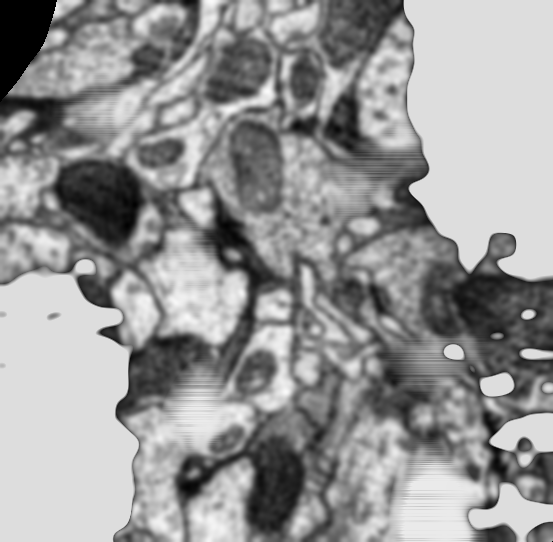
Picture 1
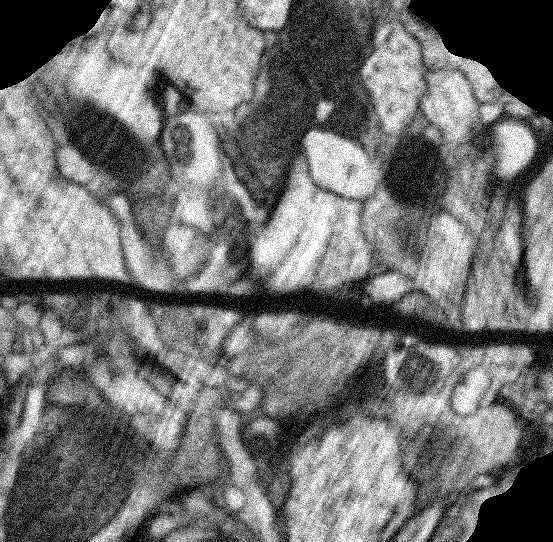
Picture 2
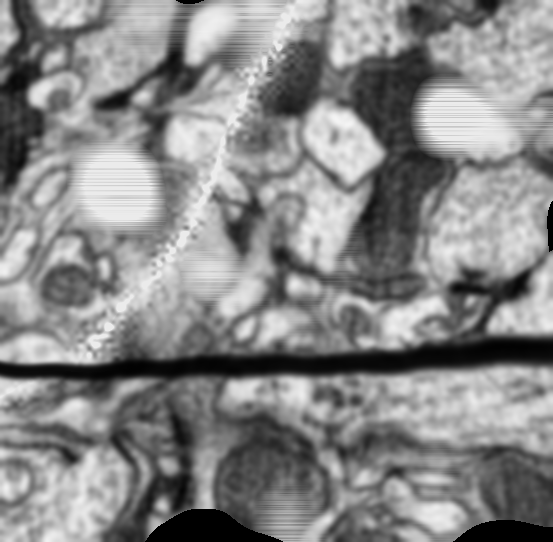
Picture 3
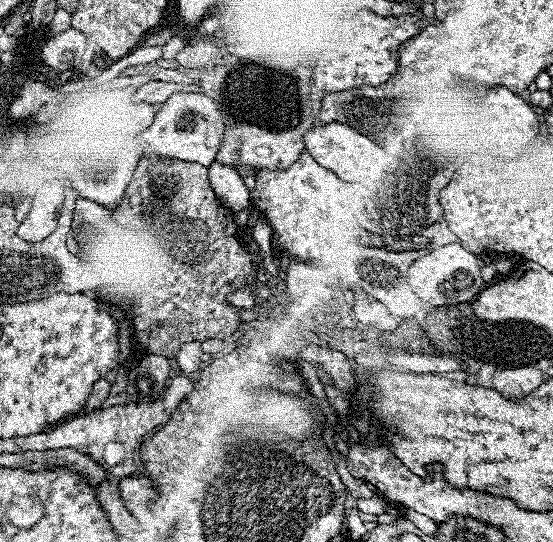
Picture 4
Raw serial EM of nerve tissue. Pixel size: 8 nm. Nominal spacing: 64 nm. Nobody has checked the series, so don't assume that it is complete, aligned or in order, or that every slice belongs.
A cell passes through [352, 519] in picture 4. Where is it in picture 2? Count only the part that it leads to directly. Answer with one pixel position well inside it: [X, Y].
[14, 365]

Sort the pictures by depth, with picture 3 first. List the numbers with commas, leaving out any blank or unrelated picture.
3, 2, 4, 1

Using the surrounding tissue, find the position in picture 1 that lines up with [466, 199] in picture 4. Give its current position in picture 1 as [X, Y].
[147, 429]

